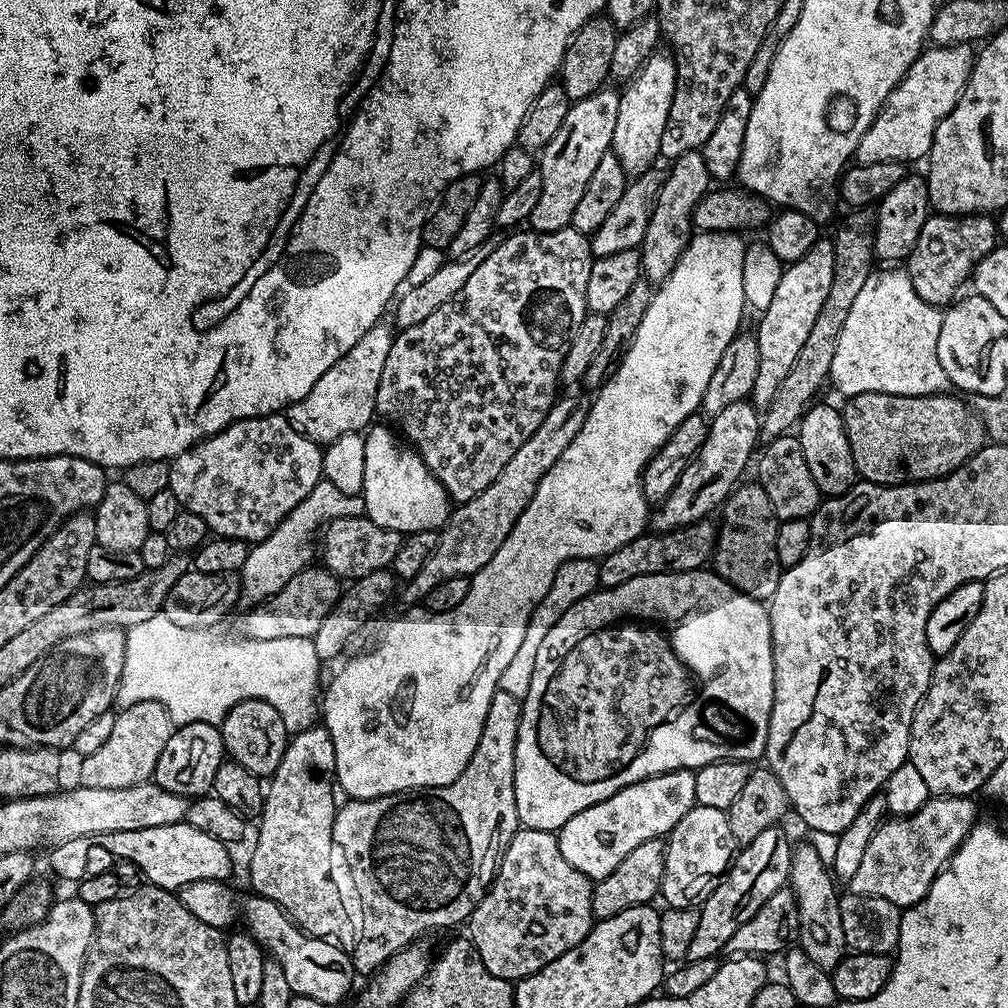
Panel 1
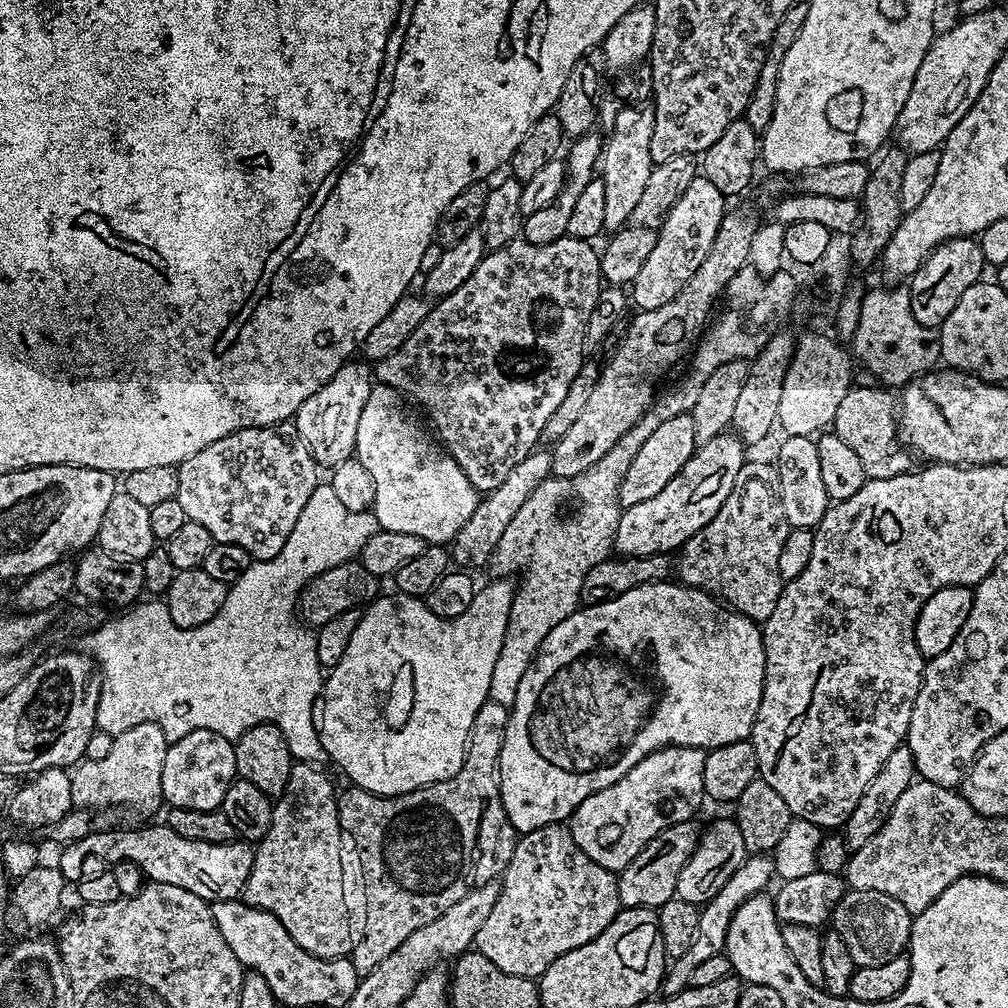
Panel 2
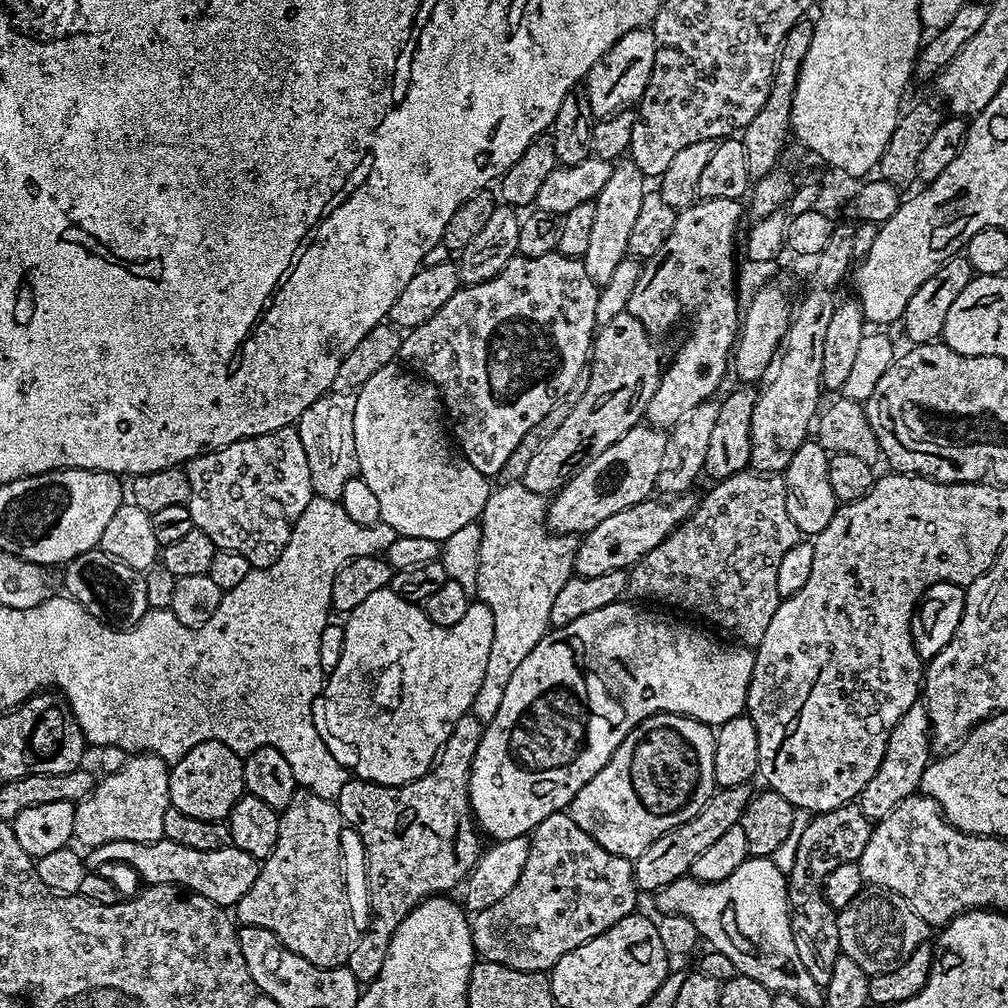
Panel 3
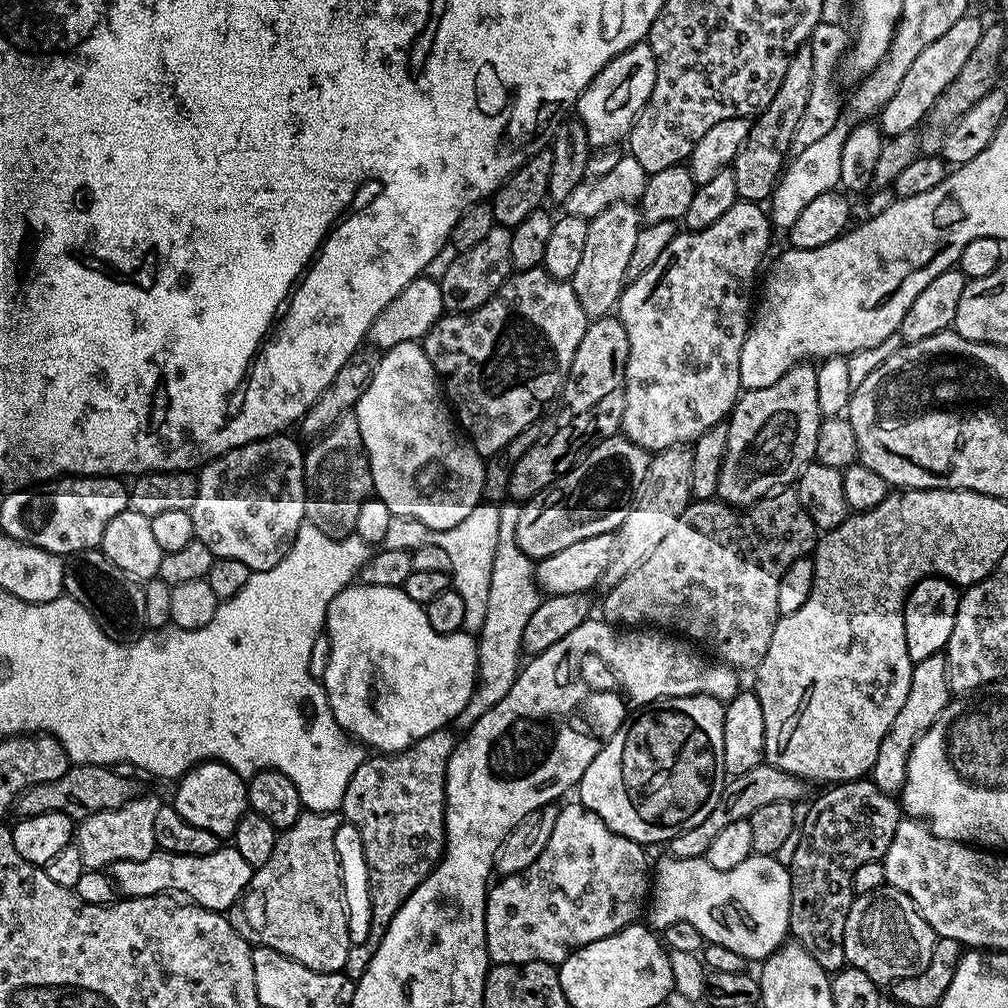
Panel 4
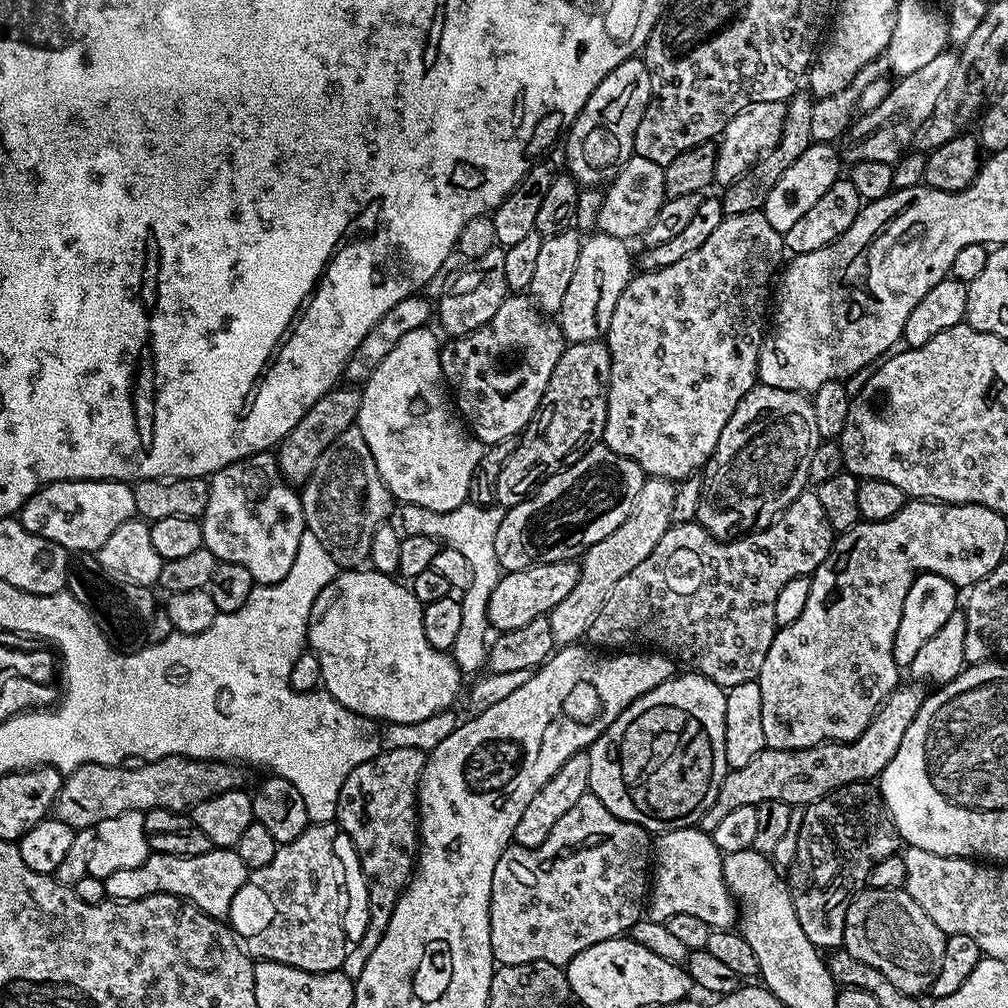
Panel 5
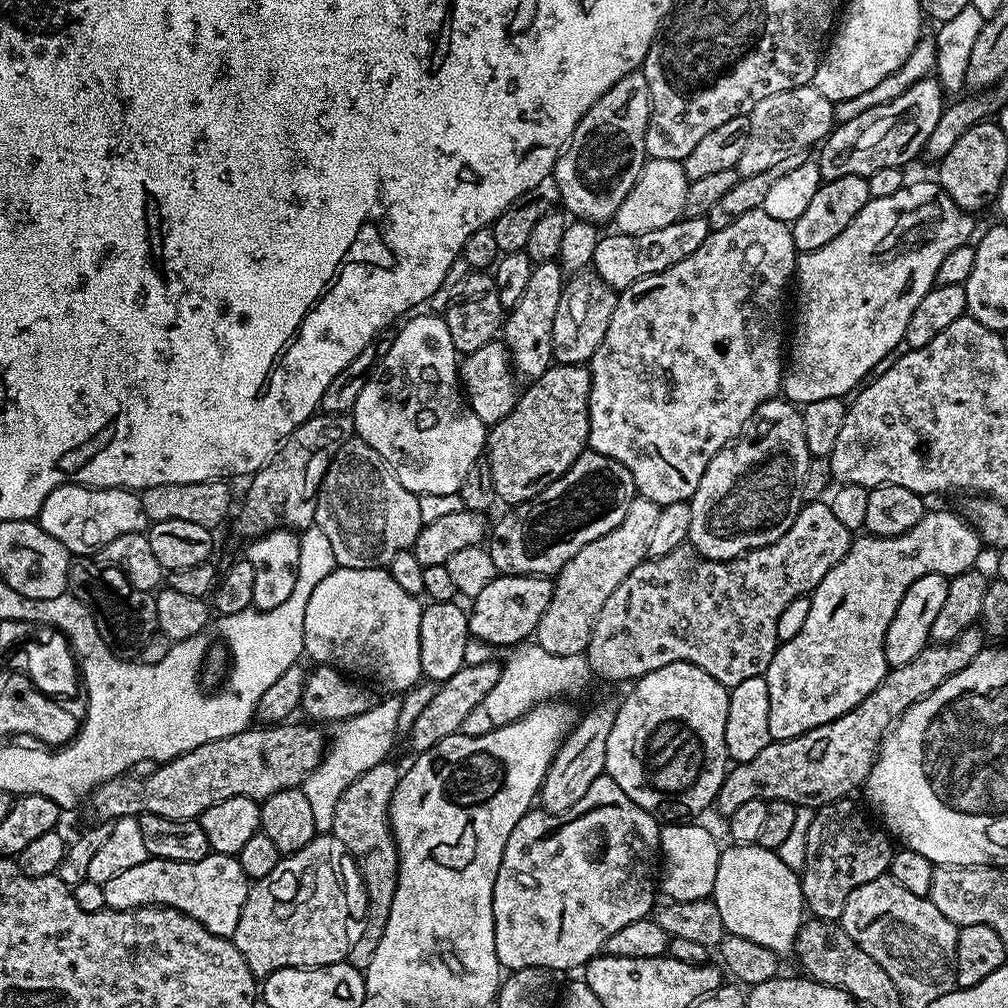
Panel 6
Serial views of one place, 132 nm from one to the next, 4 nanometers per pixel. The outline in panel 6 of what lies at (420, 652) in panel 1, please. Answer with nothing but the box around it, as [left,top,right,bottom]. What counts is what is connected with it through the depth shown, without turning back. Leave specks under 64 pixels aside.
[304,568,422,694]

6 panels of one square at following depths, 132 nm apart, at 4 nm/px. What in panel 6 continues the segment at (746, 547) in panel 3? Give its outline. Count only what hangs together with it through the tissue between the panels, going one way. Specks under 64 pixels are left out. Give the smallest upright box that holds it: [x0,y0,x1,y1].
[586,499,854,690]

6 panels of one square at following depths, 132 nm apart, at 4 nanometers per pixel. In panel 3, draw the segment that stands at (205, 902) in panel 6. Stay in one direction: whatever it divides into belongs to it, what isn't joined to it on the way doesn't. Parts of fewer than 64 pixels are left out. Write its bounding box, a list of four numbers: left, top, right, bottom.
[83,839,260,906]

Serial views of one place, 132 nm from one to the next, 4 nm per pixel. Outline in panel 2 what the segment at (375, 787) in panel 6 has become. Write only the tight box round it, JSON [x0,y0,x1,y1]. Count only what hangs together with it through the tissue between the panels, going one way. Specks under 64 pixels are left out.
[339,700,518,974]

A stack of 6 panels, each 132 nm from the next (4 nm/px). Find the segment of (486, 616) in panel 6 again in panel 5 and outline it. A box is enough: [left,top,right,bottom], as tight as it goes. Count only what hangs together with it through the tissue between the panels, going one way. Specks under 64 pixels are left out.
[488,560,580,633]

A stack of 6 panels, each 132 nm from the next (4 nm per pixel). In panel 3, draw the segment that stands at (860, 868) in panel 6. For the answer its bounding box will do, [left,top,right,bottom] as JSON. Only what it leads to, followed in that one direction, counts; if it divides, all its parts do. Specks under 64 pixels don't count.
[786,802,874,986]

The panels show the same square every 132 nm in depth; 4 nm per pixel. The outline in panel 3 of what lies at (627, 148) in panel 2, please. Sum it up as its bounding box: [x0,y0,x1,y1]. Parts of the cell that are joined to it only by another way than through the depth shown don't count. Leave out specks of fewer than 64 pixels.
[582,158,646,286]

